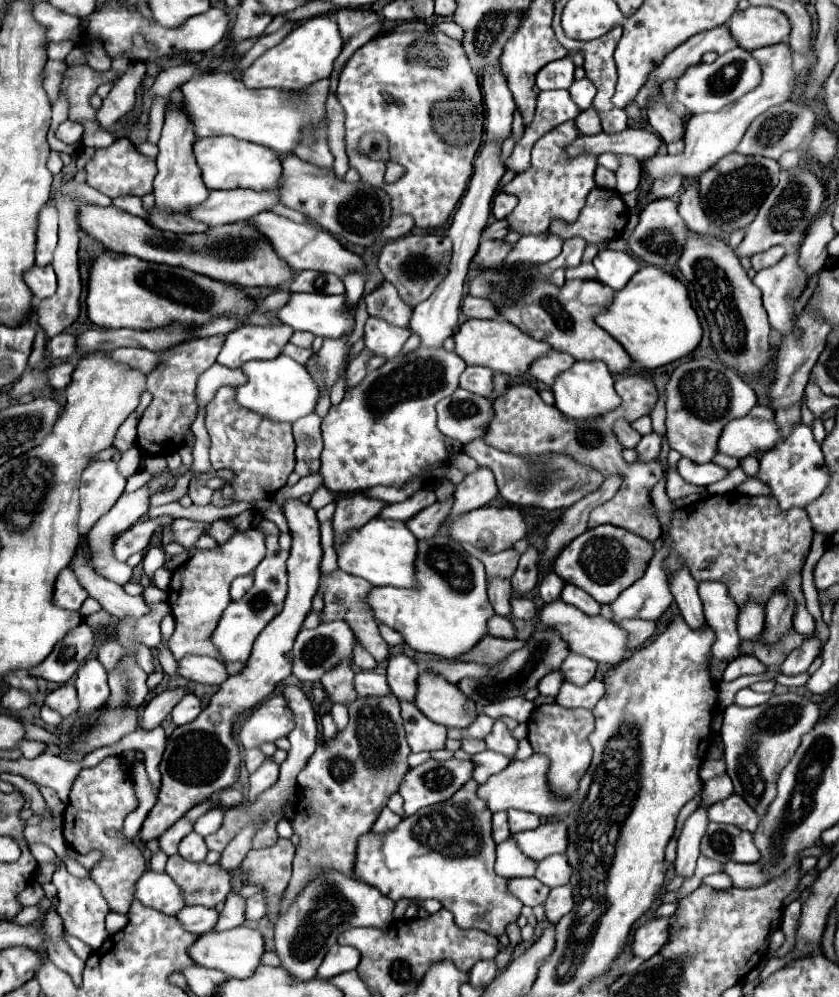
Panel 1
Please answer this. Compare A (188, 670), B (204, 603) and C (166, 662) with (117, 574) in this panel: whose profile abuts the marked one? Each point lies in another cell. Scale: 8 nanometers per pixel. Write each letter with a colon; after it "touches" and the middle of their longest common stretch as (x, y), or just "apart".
A: apart
B: apart
C: apart

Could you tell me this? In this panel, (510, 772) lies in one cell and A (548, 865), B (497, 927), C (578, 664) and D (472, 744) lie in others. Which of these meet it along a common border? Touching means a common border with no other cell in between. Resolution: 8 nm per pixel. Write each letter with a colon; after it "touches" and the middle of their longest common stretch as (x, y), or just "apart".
A: apart
B: touches (482, 799)
C: apart
D: apart

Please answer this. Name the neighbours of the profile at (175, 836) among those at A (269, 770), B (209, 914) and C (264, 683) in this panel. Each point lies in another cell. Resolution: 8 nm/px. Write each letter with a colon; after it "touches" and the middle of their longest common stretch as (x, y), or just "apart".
A: apart
B: apart
C: touches (170, 826)

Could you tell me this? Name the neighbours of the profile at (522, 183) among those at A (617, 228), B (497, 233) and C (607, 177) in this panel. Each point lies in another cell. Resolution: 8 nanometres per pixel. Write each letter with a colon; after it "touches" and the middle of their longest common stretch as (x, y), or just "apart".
A: touches (578, 214)
B: touches (507, 224)
C: touches (594, 176)

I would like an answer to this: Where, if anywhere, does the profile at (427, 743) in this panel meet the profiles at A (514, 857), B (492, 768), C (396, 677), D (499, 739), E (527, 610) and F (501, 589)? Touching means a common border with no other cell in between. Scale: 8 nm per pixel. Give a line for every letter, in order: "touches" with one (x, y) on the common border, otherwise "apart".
A: apart
B: apart
C: touches (407, 701)
D: apart
E: apart
F: apart

